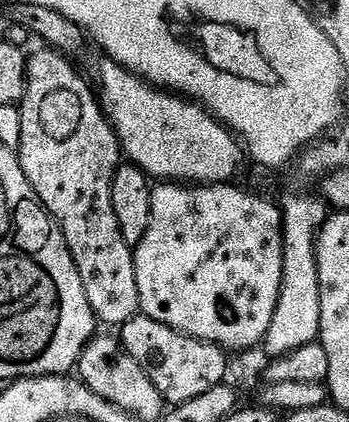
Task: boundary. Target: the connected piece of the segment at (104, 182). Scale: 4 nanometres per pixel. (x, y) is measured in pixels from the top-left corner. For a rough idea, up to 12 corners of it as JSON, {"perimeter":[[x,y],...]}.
{"perimeter":[[63,53],[27,62],[19,165],[100,325],[140,315],[121,145]]}

